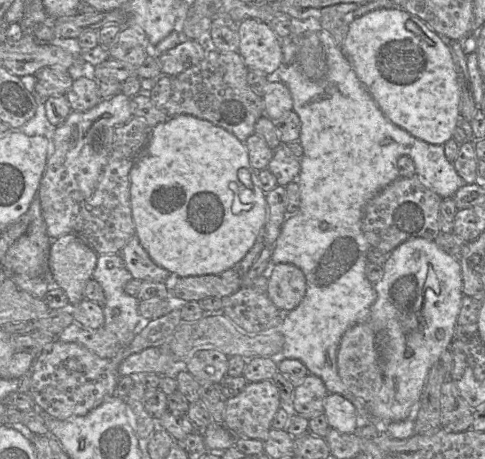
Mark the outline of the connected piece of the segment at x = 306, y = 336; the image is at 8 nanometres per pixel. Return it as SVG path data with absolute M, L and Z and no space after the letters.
M320 30L317 32L317 34L323 47L325 60L324 73L319 79L310 79L302 72L297 61L299 37L301 35L293 35L292 33L281 40L283 59L280 66L277 68L274 74L266 76L268 81L281 81L288 87L293 99L293 111L298 115L301 122L299 141L303 148L303 154L300 159L301 168L298 176L298 183L301 193L300 206L298 211L293 215L288 215L282 224L280 235L272 246L271 267L278 263L291 263L299 267L303 271L306 278L306 294L303 300L292 311L283 313L284 317L282 318L282 322L277 327L275 327L284 336L284 346L281 352L272 358L274 358L276 364L283 359L300 360L307 367L308 373L316 375L322 379L328 393L340 394L354 404L354 398L349 394L350 391L344 385L338 374L337 350L340 344L340 340L348 328L354 324L369 320L371 307L374 304L377 296L374 289L374 284L372 284L367 279L365 273L367 251L371 246L366 240L361 228L364 206L380 190L400 178L399 170L397 167L397 160L402 155L408 155L412 158L415 165L415 175L423 182L423 184L438 194L441 198L453 198L458 189L465 184L465 181L459 176L453 163L446 158L443 145L430 144L420 140L388 120L374 101L371 94L358 79L353 67L347 60L346 56L343 54L342 49L335 44L331 33L327 30Z

